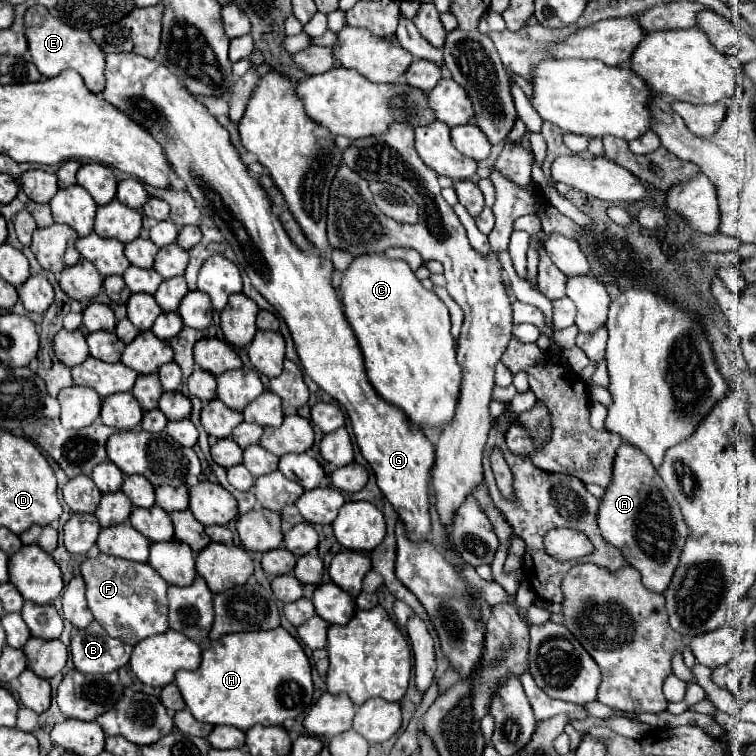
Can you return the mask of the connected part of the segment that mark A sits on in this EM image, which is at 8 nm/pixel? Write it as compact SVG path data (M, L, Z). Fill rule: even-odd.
M621 444L613 462L613 478L605 488L605 494L597 510L597 526L607 544L621 550L627 562L641 572L643 584L663 594L675 562L679 560L679 550L683 540L687 540L687 526L679 514L679 506L667 486L659 480L657 470L635 450L635 446Z

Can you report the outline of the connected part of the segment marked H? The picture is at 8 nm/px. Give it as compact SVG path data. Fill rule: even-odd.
M273 628L267 632L237 632L227 634L211 644L203 652L203 662L199 670L179 670L177 688L183 694L183 700L191 714L199 722L207 724L229 724L239 730L249 730L255 724L283 724L285 720L295 719L311 706L313 698L313 680L311 680L311 664L301 644L285 630Z

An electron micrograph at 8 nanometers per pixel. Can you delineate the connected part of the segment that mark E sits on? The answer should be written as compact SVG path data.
M31 6L25 12L25 36L27 36L27 44L29 44L29 54L31 60L35 62L37 70L43 76L57 76L59 72L73 68L75 72L79 72L83 76L85 86L93 92L93 94L101 94L103 92L103 64L105 64L105 54L99 50L99 46L95 46L95 42L91 42L91 36L83 30L75 30L71 26L67 26L65 22L59 22L59 18L51 16L51 12L45 6Z

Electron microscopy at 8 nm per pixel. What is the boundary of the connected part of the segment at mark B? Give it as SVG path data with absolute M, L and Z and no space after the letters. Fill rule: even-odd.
M91 622L71 638L71 658L83 674L107 674L129 662L133 646L109 636L99 622Z

